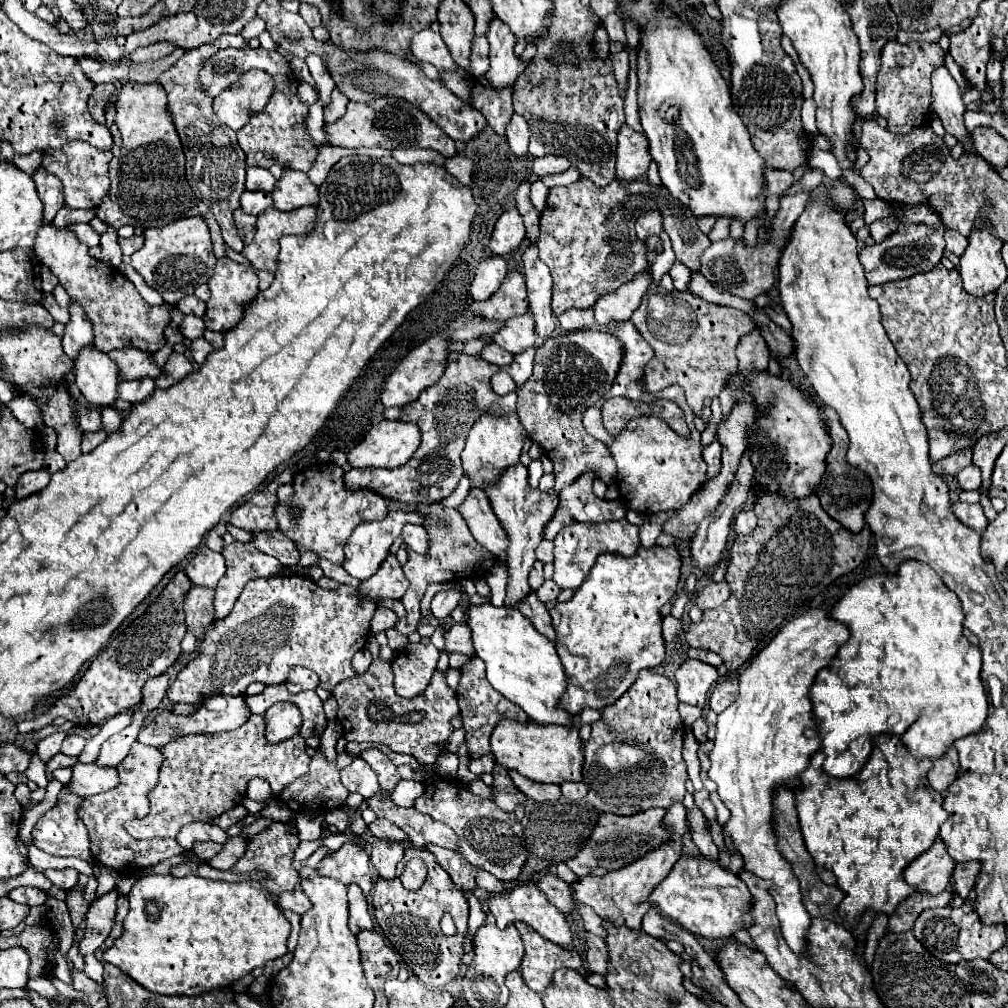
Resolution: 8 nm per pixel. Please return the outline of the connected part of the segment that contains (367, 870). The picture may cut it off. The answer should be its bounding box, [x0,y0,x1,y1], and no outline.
[317,843,373,895]

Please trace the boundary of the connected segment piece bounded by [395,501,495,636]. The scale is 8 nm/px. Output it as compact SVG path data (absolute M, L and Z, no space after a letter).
M439 501L437 503L419 503L417 505L417 511L425 515L425 523L423 527L429 531L429 541L431 541L431 547L429 547L429 555L417 555L413 551L407 551L409 553L409 561L403 565L403 571L407 575L407 579L411 581L407 593L403 595L403 605L405 605L405 619L397 621L395 629L401 631L403 635L408 636L409 633L416 631L417 625L419 625L419 619L421 619L421 613L419 613L419 603L421 603L421 597L425 593L425 589L431 585L431 583L443 583L443 581L459 581L463 577L481 577L481 575L487 575L489 569L493 567L495 559L491 557L491 553L487 549L483 549L471 535L465 519L461 517L461 513L457 509L449 509L445 505L441 505Z

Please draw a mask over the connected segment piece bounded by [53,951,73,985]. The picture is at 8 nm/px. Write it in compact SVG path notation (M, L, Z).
M57 951L55 953L55 977L57 979L61 979L61 981L65 981L67 985L71 985L73 981L71 981L71 975L69 975L69 963L67 963L67 959Z

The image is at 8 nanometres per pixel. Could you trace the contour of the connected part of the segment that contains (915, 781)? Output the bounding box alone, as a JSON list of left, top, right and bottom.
[795,735,947,927]

